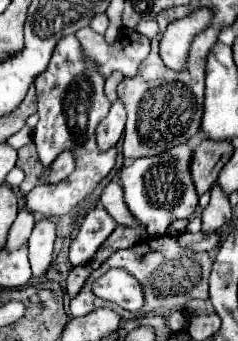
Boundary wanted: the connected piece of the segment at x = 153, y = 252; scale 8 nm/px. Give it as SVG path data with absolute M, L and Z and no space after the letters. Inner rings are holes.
M158 236L158 238L146 238L140 244L134 244L132 248L126 250L118 250L114 252L98 270L94 270L90 274L90 278L86 280L84 288L80 290L80 294L76 298L72 298L70 302L70 312L72 316L84 316L100 306L108 306L114 312L118 312L122 316L122 320L132 320L132 318L140 318L140 316L148 316L148 314L170 314L176 308L186 308L186 302L192 298L208 298L208 276L212 270L212 260L206 252L188 252L184 248L178 248L176 238L172 236ZM110 268L124 268L130 274L134 274L136 280L140 280L142 288L144 288L144 296L146 296L146 306L142 306L136 314L134 312L126 312L124 308L120 308L114 302L106 302L102 298L96 298L92 294L92 282L106 274Z

